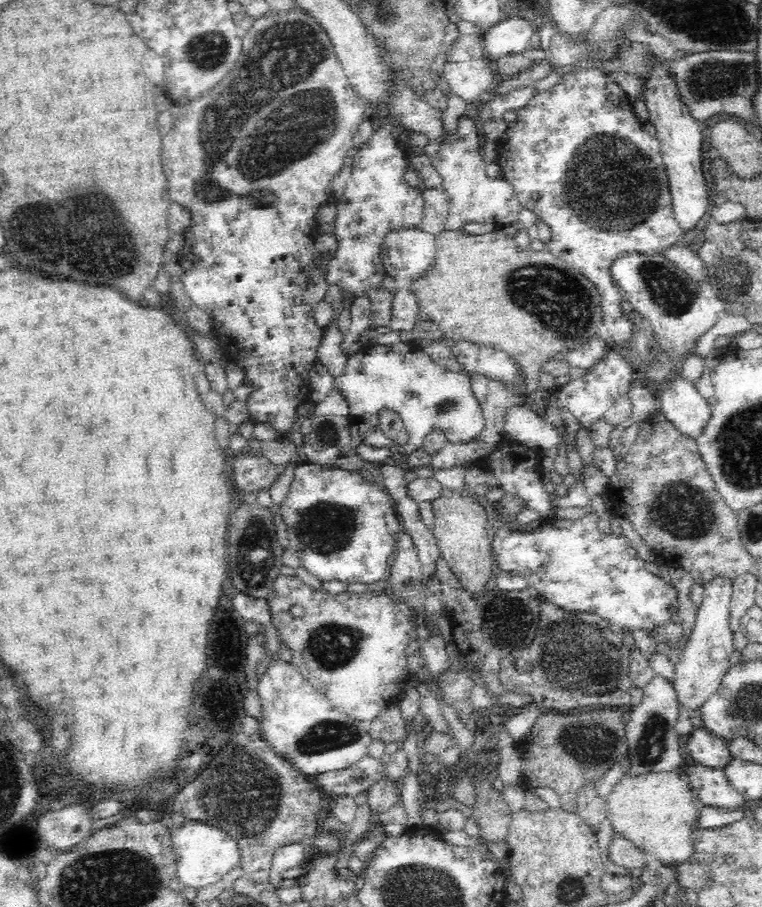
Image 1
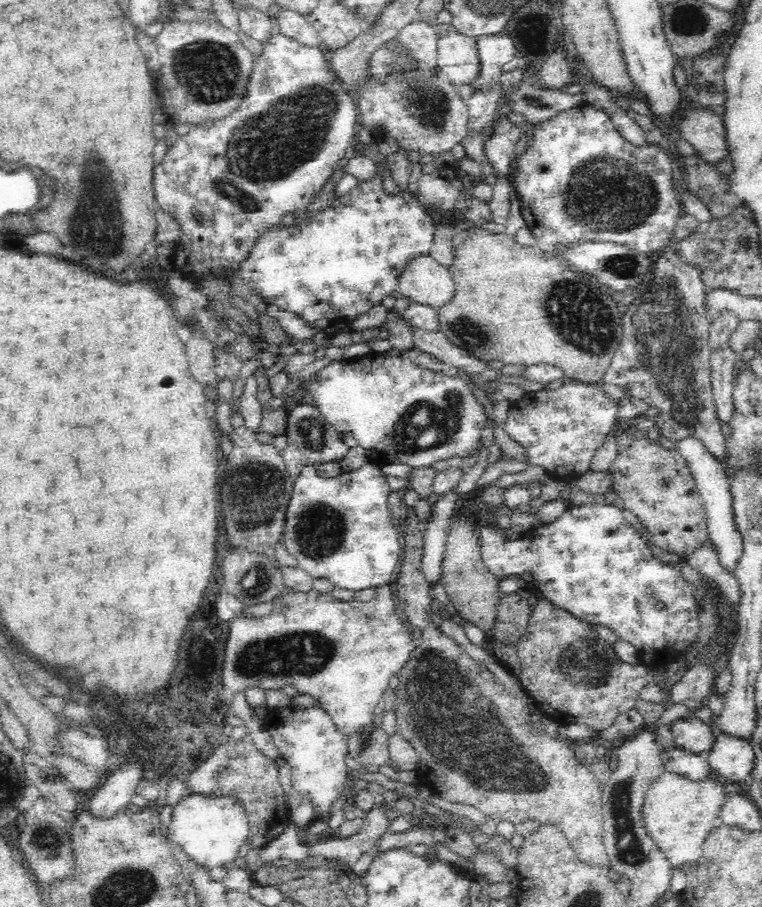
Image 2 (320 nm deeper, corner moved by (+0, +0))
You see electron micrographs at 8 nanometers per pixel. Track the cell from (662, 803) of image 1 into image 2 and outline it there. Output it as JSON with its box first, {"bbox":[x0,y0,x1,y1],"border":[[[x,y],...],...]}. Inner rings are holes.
{"bbox":[641,772,730,868],"border":[[[664,772],[654,781],[645,792],[645,799],[641,810],[644,829],[647,835],[655,842],[655,845],[666,855],[673,868],[679,868],[684,864],[696,862],[704,854],[705,838],[710,834],[714,825],[718,824],[720,807],[730,794],[726,780],[713,773],[706,780],[694,782],[689,778]]]}

